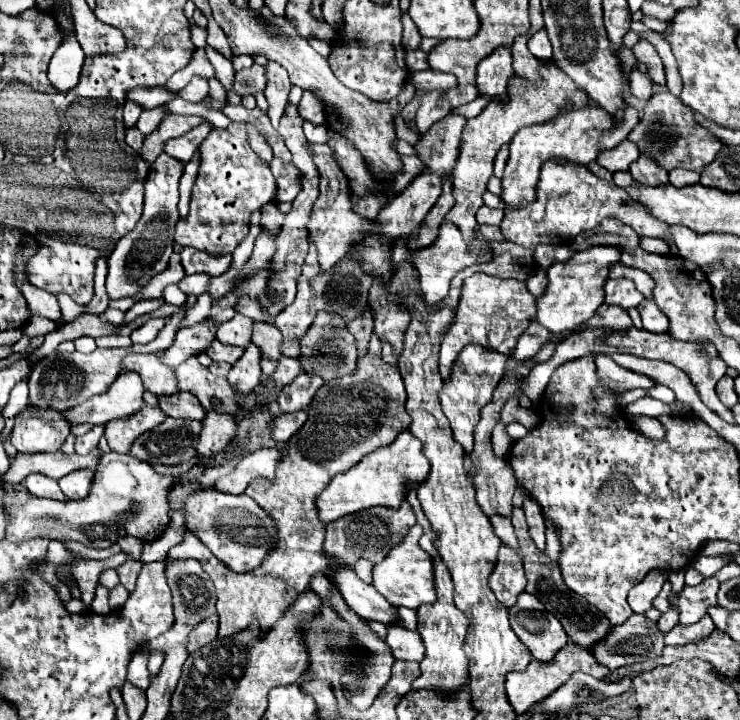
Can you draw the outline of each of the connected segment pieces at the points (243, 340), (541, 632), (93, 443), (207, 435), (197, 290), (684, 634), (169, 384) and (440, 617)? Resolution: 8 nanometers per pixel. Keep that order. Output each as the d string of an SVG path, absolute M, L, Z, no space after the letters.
M237 313L231 321L221 323L217 327L217 339L227 345L237 345L237 347L247 347L251 343L251 329L253 321L241 313Z
M529 593L519 595L517 603L509 609L509 619L511 629L537 661L551 661L569 641L557 617L553 617L553 613L549 613L545 605Z
M101 425L93 427L89 433L85 433L85 435L77 437L77 441L75 441L75 451L77 451L79 455L89 453L89 449L95 449L95 447L97 447L97 443L99 443L101 435L103 435L103 427L101 427Z
M205 411L205 419L201 423L203 427L197 441L197 453L205 457L223 453L225 447L235 439L237 423L229 413Z
M187 275L181 283L179 283L179 289L185 293L185 295L201 295L207 291L209 287L209 281L211 277L209 275Z
M705 615L701 621L693 623L693 625L675 625L667 635L665 635L665 645L687 645L687 643L695 643L701 641L705 637L709 637L709 633L713 633L715 623L709 615Z
M129 353L121 361L121 373L139 373L143 381L143 389L151 391L153 395L173 395L177 393L177 379L173 369L161 363L161 355L149 353Z
M409 489L407 493L407 501L411 503L415 515L417 515L417 523L423 527L423 535L419 539L419 545L433 557L433 565L435 565L435 585L437 585L437 601L433 605L421 605L417 609L419 613L419 625L417 631L421 633L425 647L427 647L427 657L421 661L421 677L413 681L413 689L431 689L431 691L441 691L441 695L453 695L459 689L463 689L469 683L469 675L467 675L467 657L463 651L463 641L467 635L467 627L469 627L469 619L465 617L465 613L461 613L455 607L453 601L453 581L449 575L449 569L443 565L439 553L435 551L435 533L431 531L431 525L417 501L417 493L415 489Z

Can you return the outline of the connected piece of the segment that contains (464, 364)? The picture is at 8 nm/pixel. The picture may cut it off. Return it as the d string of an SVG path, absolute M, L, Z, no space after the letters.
M469 343L457 357L457 361L453 363L449 381L445 381L441 393L439 393L439 401L443 405L443 413L447 415L451 429L453 429L453 437L457 443L463 445L465 453L469 453L473 449L473 429L479 421L479 411L491 401L493 397L493 389L499 385L501 375L503 375L503 365L507 361L507 355L501 355L493 349L485 349L483 345L473 345Z

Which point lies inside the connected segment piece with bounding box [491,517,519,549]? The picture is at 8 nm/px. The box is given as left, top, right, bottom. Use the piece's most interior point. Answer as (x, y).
(502, 526)

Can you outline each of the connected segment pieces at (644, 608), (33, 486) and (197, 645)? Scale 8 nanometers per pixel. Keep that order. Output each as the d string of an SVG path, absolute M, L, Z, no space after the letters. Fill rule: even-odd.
M650 571L641 585L635 585L629 591L629 605L635 613L647 613L652 607L653 600L660 593L669 574L664 571ZM654 572L654 573L653 573Z
M33 473L27 477L27 489L35 497L47 497L47 499L57 499L57 501L67 501L65 493L61 493L57 481L51 477L45 477L41 473Z
M209 615L197 625L197 629L189 635L189 653L201 649L217 637L217 615Z

